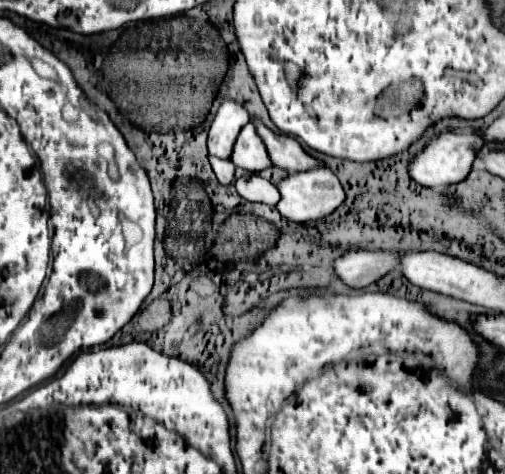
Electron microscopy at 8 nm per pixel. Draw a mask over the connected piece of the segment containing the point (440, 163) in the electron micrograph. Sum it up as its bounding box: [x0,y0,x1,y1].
[407,132,485,190]

